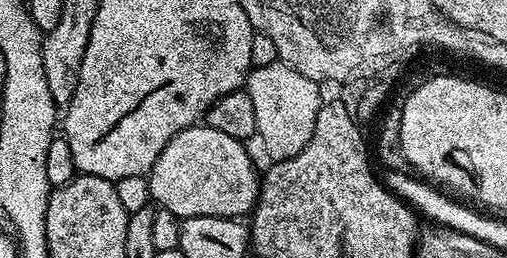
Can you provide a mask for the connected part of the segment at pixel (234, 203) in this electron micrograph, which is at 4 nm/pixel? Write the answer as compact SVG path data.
M190 125L160 151L160 159L150 168L148 180L155 206L172 211L180 219L188 217L245 218L258 203L259 170L254 170L247 146L223 135L211 125Z

